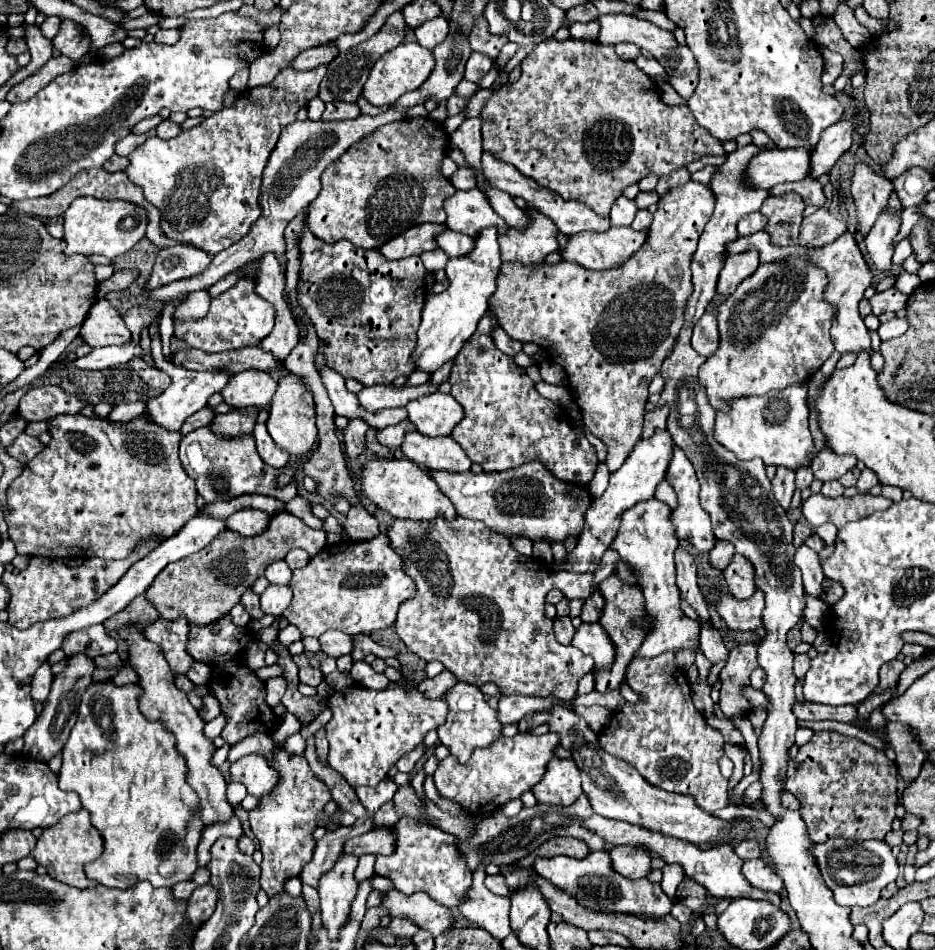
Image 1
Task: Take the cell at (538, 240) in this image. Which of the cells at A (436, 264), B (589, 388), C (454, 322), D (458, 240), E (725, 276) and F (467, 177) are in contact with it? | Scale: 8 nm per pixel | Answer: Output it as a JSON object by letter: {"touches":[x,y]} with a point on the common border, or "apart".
{"A":"apart","B":{"touches":[523,266]},"C":{"touches":[499,249]},"D":"apart","E":"apart","F":"apart"}

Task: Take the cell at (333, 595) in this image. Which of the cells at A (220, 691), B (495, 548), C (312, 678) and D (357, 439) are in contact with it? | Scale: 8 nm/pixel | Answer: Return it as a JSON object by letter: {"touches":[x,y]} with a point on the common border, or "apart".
{"A":"apart","B":{"touches":[407,575]},"C":"apart","D":"apart"}

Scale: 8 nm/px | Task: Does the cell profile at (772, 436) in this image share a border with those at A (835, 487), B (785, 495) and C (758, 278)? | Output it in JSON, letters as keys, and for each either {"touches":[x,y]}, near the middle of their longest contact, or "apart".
{"A":"apart","B":{"touches":[786,467]},"C":{"touches":[759,395]}}

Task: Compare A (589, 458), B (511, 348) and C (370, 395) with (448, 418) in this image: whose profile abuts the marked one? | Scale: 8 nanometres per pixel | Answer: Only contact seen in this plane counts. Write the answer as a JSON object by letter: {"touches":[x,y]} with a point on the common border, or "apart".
{"A":{"touches":[461,407]},"B":"apart","C":{"touches":[420,397]}}

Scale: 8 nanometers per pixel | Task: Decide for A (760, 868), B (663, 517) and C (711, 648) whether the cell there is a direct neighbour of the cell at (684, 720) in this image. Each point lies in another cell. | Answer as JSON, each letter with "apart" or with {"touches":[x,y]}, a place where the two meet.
{"A":"apart","B":{"touches":[694,705]},"C":"apart"}

